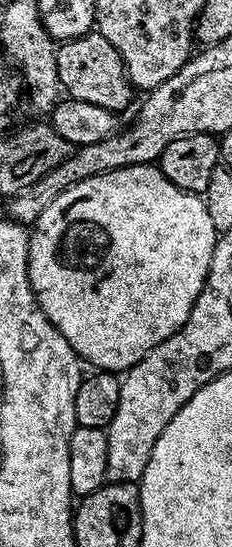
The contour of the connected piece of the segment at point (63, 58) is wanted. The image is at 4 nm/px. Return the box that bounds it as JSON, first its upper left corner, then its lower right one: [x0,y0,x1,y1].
[57,30,135,114]

